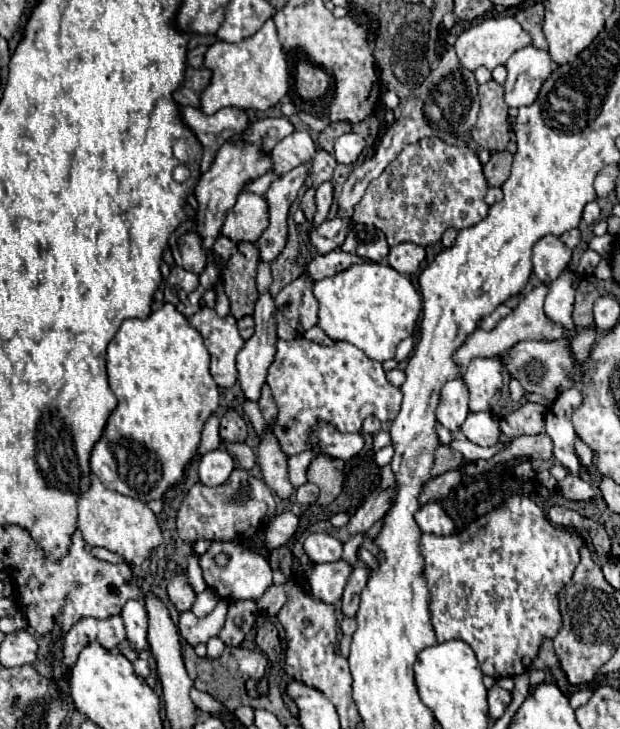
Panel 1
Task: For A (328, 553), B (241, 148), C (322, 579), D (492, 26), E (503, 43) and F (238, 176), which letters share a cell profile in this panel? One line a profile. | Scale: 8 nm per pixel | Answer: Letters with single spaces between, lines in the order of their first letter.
A
B F
C
D E

